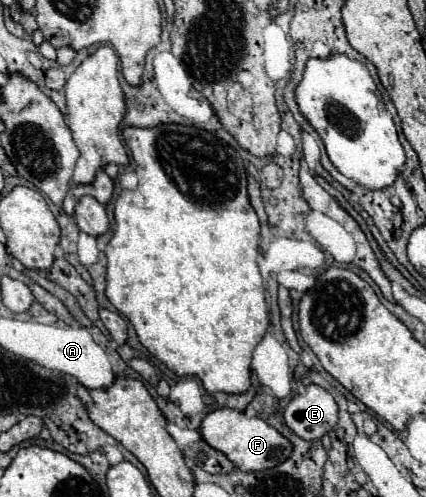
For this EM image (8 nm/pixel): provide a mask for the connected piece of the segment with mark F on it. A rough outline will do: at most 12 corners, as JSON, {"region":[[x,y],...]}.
{"region":[[216,409],[200,433],[242,471],[266,471],[292,443],[262,417]]}

